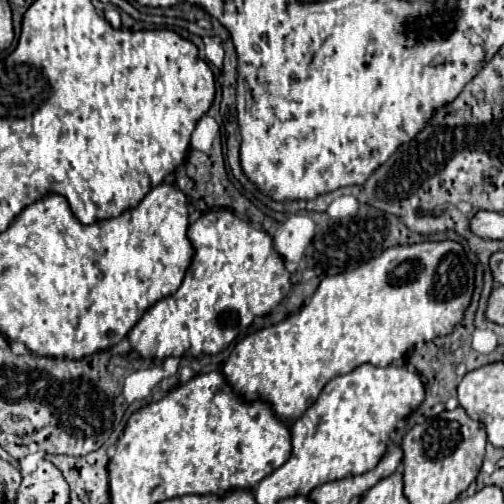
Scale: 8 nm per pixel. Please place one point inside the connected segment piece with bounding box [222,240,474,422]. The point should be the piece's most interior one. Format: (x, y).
(376, 313)

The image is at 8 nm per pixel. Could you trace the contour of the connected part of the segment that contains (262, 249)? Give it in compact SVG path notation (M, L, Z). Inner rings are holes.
M212 210L204 212L190 228L188 238L196 248L194 260L184 276L180 288L148 308L142 320L132 328L130 342L134 350L152 360L164 360L168 356L200 356L200 354L218 354L228 348L242 328L250 326L256 316L272 312L292 290L292 276L284 266L282 256L274 248L272 236L266 230L252 226L250 222L238 218L230 210Z

